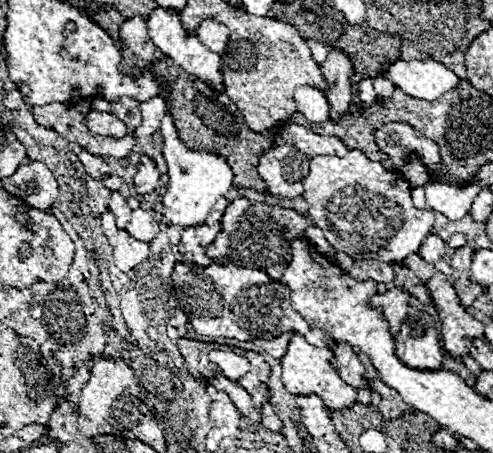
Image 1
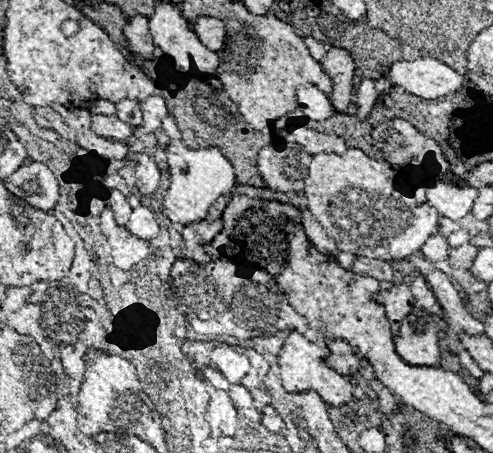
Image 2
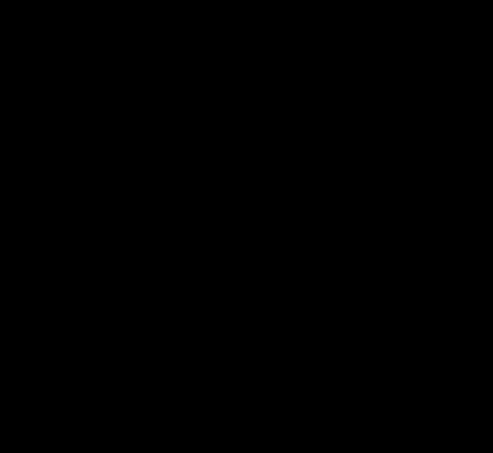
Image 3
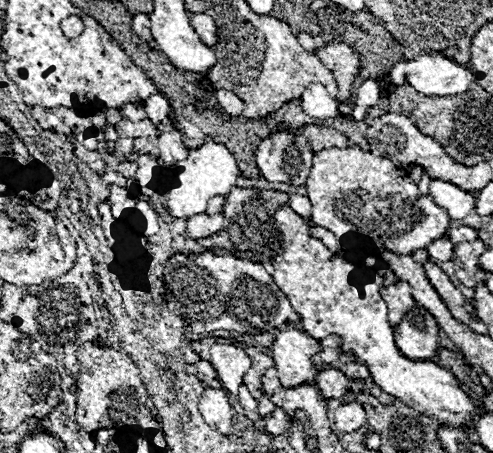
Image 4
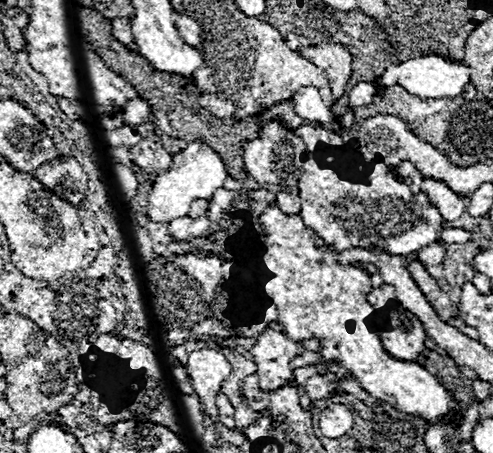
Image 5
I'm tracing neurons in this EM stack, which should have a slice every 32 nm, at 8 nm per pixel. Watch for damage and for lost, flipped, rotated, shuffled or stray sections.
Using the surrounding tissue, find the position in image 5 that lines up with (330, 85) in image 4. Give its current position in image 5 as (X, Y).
(322, 88)

